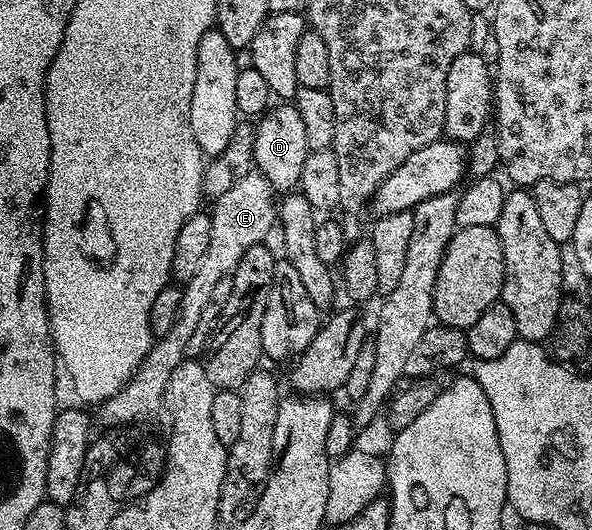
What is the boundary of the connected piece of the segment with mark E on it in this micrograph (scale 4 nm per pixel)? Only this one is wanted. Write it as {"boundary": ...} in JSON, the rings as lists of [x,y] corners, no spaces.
{"boundary":[[[256,171],[243,175],[235,183],[235,187],[223,191],[212,202],[211,208],[211,243],[203,259],[199,259],[199,267],[191,279],[184,282],[181,290],[181,303],[179,315],[171,325],[167,335],[156,338],[145,362],[137,369],[133,380],[126,383],[110,401],[100,406],[101,417],[109,425],[129,425],[132,421],[153,421],[157,412],[165,405],[164,393],[168,391],[170,382],[173,381],[175,367],[179,367],[186,360],[185,348],[195,332],[195,326],[211,300],[211,294],[219,279],[230,276],[233,268],[243,259],[250,247],[262,244],[269,232],[274,232],[279,221],[279,193],[273,184]]]}

